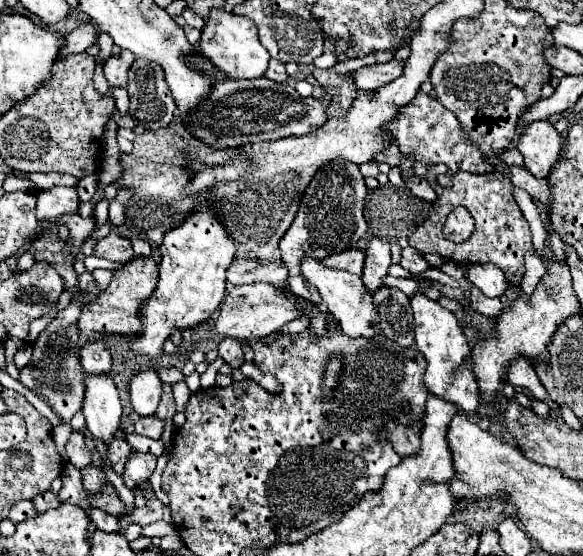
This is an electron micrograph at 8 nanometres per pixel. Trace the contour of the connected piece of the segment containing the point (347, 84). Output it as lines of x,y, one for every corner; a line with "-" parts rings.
314,69
312,75
322,83
322,89
332,97
328,107
328,119
346,117
352,101
358,95
358,87
352,79
352,73
336,73
332,69

